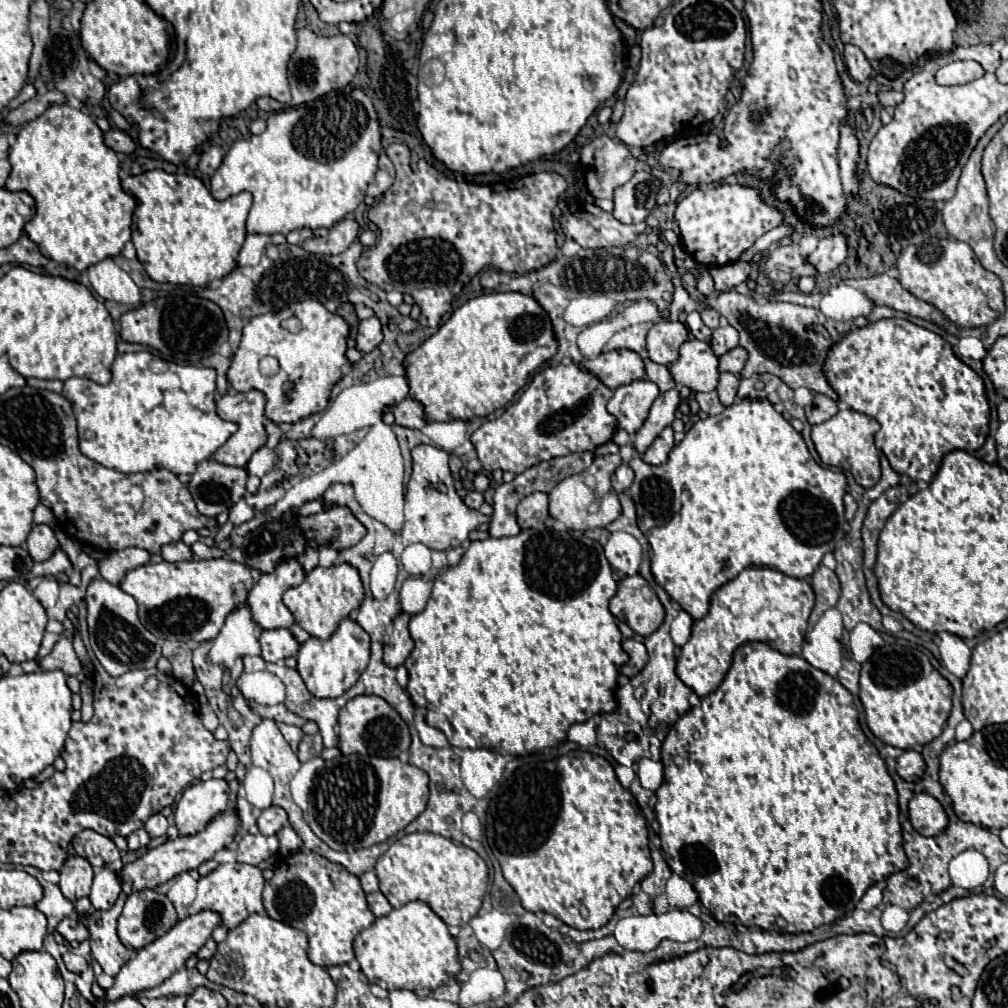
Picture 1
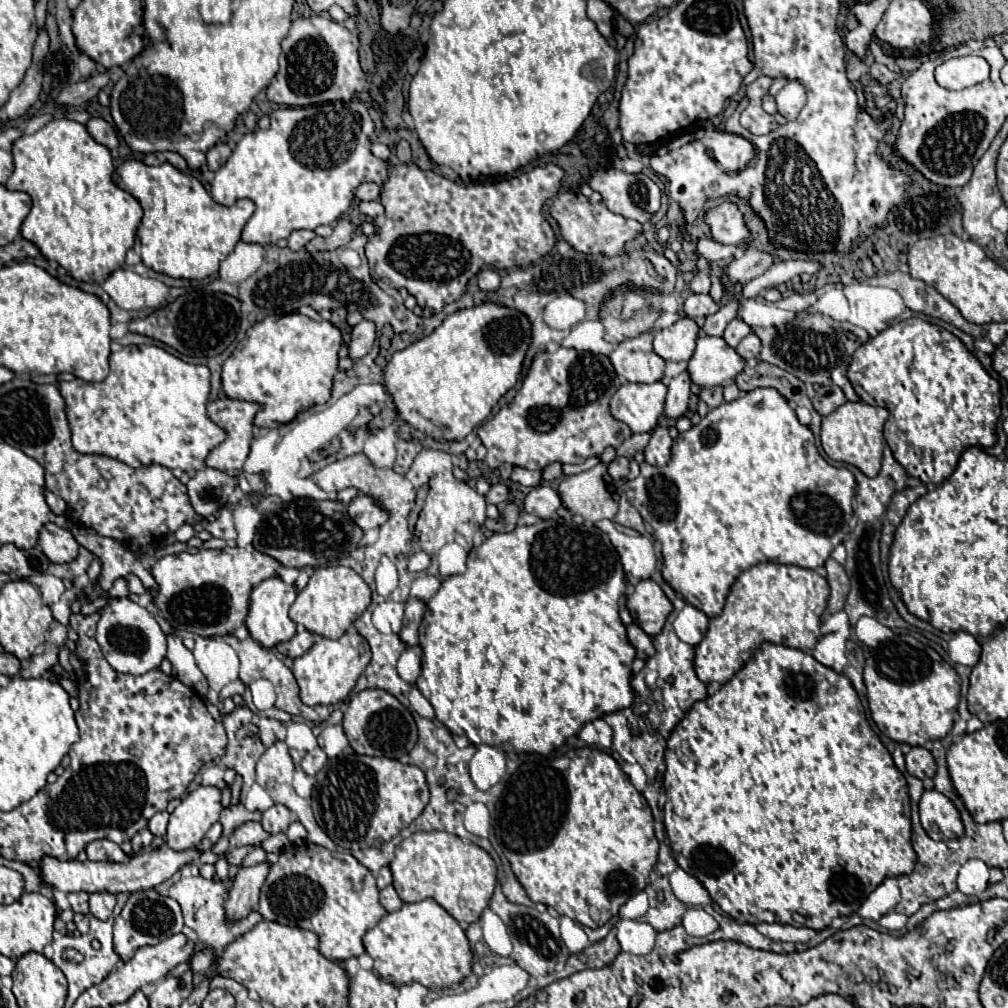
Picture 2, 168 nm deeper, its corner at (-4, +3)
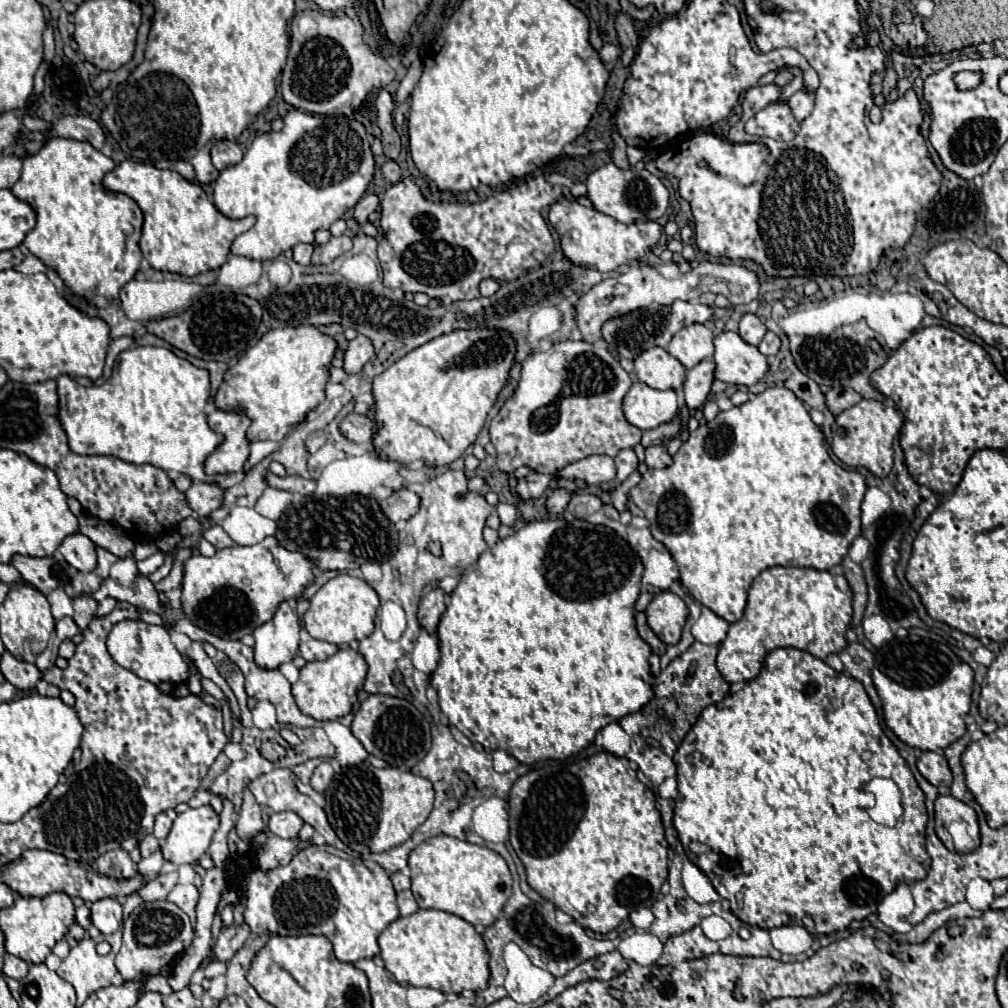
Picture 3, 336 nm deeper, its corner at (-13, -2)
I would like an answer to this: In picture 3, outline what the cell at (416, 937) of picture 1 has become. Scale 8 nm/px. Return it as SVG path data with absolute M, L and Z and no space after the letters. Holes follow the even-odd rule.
M418 910L406 918L400 916L380 934L378 944L382 950L380 956L384 960L386 970L392 972L402 986L428 986L440 992L456 992L456 994L462 990L482 990L488 986L490 954L484 946L484 940L474 930L472 924L468 924L466 920L454 914L448 914L442 910Z

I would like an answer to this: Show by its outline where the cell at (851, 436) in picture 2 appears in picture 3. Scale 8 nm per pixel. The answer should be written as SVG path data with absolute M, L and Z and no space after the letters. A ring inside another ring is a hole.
M860 400L852 408L836 416L836 422L832 424L832 452L848 466L864 466L874 476L886 478L892 470L892 442L898 436L902 424L904 416L894 408L894 404L878 400Z

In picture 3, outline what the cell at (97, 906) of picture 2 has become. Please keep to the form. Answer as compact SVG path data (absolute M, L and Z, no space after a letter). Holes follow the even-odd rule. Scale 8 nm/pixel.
M110 898L96 900L90 906L90 918L102 934L114 934L122 924L122 906Z

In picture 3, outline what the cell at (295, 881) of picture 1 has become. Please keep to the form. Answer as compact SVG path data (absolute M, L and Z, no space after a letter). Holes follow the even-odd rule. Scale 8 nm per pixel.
M266 830L256 834L250 842L250 852L236 858L236 872L230 874L230 880L242 888L242 868L250 868L244 880L244 922L250 926L250 932L256 936L302 936L316 932L332 942L340 962L374 958L380 952L380 932L398 918L396 892L384 868L372 861L349 857L332 846L314 844L300 850L286 866L260 870L254 850L264 846L266 838Z

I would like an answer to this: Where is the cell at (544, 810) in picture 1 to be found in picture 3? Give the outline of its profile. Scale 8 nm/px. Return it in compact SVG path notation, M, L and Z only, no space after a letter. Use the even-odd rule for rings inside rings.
M598 752L576 762L550 762L520 776L508 794L510 844L526 866L528 884L556 908L564 910L582 928L598 934L612 932L640 906L652 906L660 884L668 878L668 842L652 788L636 778L628 758Z

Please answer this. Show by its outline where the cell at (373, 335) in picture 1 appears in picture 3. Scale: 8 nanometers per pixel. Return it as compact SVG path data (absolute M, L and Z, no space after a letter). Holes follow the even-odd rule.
M356 336L352 342L348 342L348 348L344 352L344 370L348 374L358 374L370 356L374 356L370 340L366 340L366 336Z

